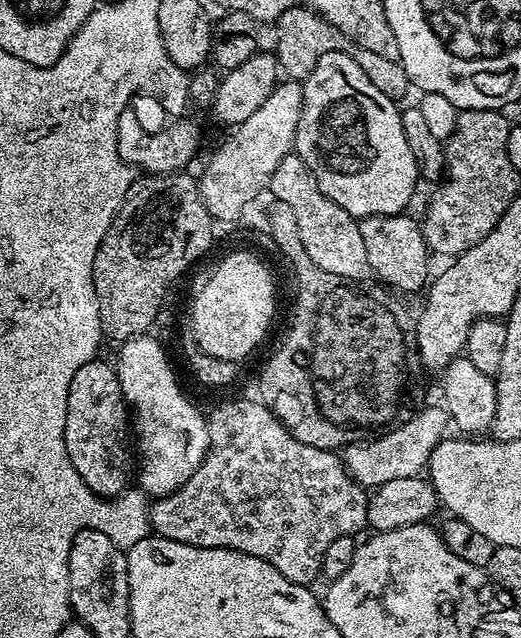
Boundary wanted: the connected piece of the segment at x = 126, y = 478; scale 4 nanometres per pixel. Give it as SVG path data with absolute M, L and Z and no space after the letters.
M107 362L85 363L73 378L67 401L65 438L77 472L95 494L116 497L132 485L137 470L133 445L133 414L119 379L119 371Z

